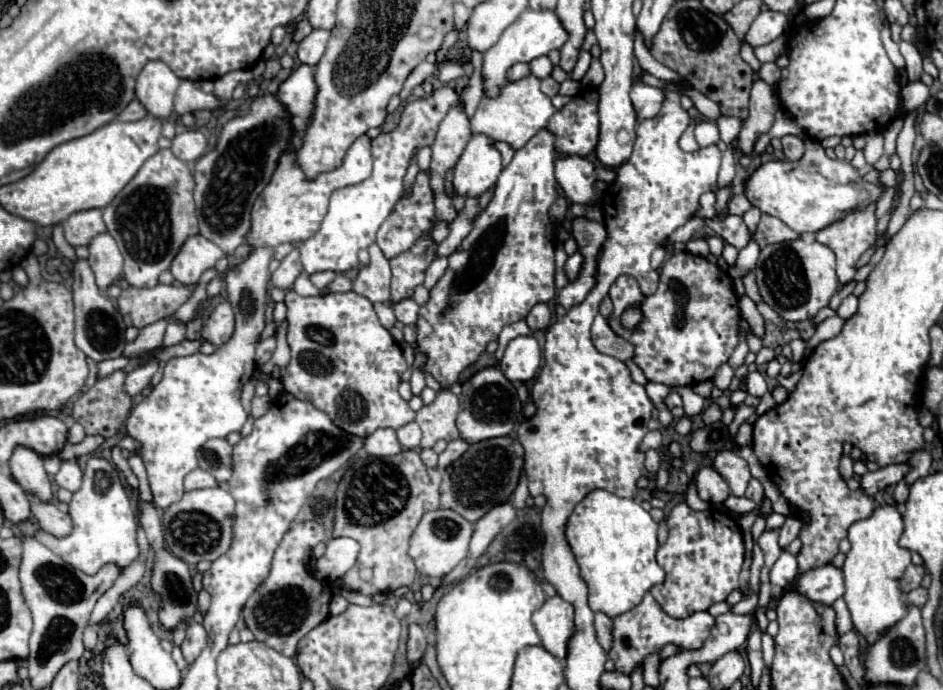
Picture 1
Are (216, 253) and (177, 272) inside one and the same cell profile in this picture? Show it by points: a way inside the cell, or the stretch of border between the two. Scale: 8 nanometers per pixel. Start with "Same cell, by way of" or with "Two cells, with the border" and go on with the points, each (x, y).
Same cell, by way of (185, 270)

